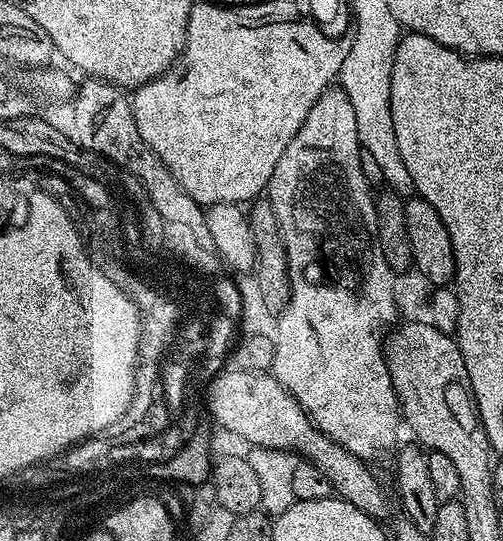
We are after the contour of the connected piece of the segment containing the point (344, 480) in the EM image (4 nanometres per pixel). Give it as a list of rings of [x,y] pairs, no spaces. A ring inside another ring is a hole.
[[[223,370],[215,374],[209,380],[210,392],[206,395],[206,403],[210,406],[209,418],[223,431],[231,431],[239,435],[251,448],[266,447],[268,450],[288,451],[301,457],[307,463],[313,463],[316,469],[330,482],[331,488],[341,498],[346,499],[356,509],[360,509],[366,515],[377,521],[384,520],[386,515],[386,497],[382,493],[382,487],[374,480],[374,475],[369,471],[363,460],[349,455],[338,443],[333,443],[324,432],[319,431],[311,419],[306,416],[306,411],[287,393],[277,379],[270,373],[242,372]]]

